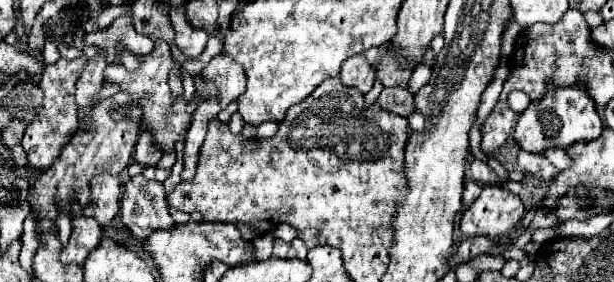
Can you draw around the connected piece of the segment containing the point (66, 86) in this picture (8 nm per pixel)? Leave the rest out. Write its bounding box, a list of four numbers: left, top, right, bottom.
[23,57,87,169]

